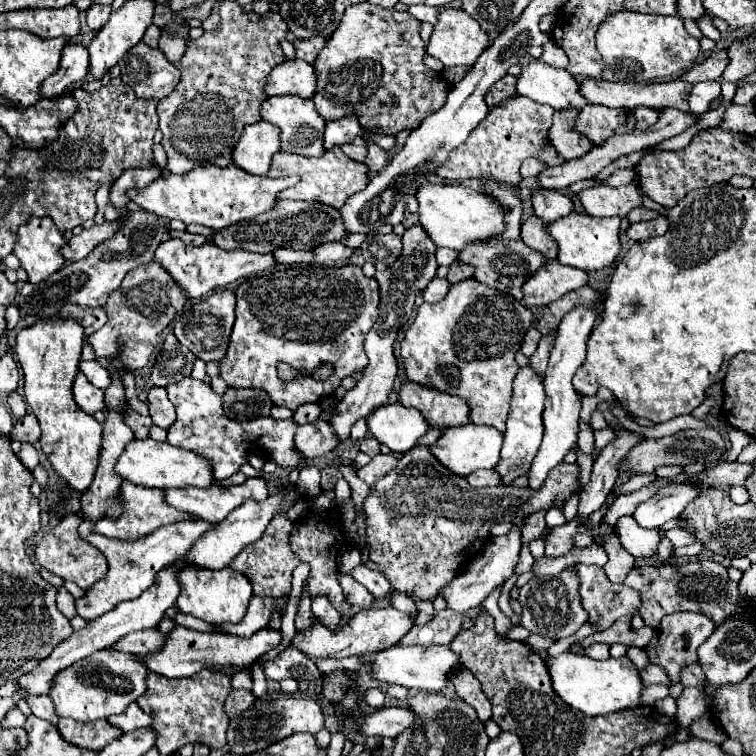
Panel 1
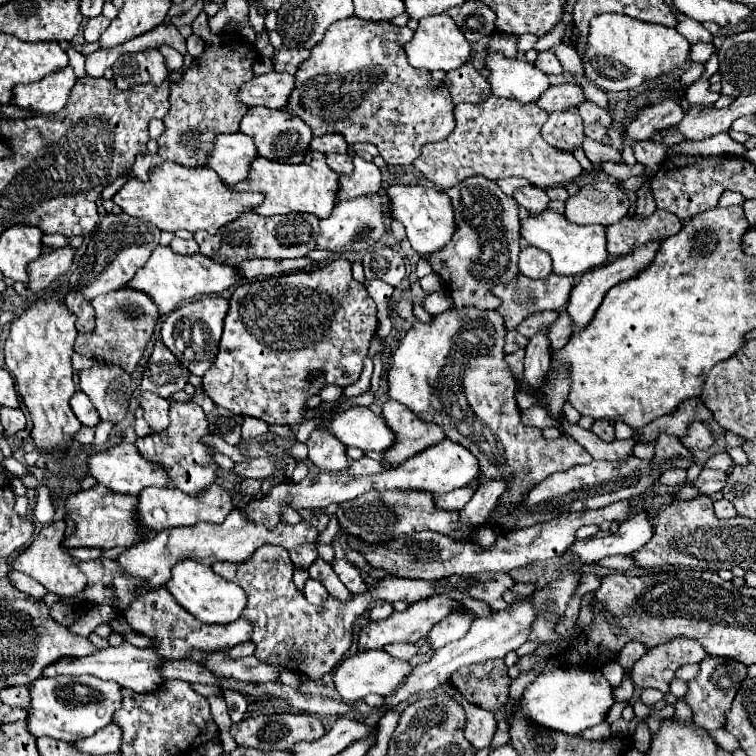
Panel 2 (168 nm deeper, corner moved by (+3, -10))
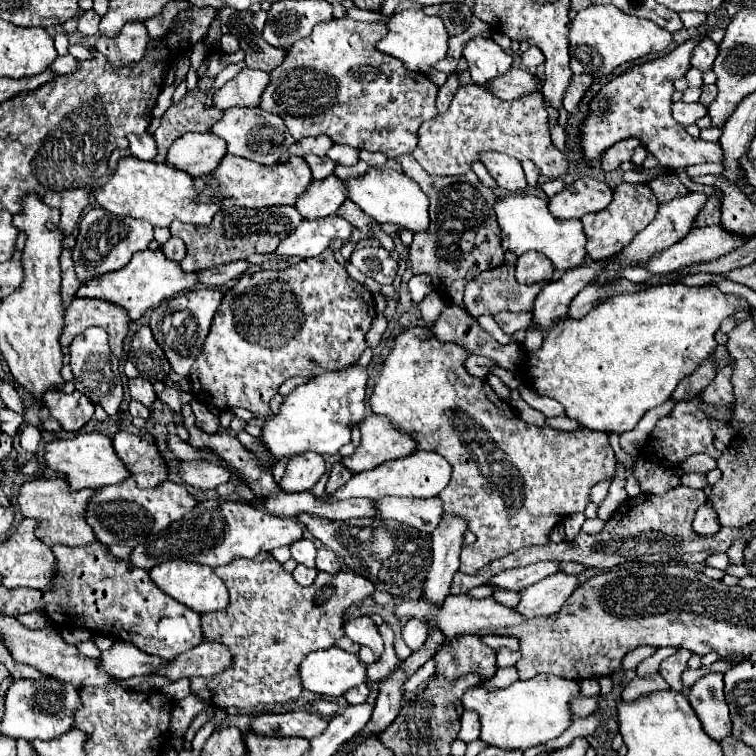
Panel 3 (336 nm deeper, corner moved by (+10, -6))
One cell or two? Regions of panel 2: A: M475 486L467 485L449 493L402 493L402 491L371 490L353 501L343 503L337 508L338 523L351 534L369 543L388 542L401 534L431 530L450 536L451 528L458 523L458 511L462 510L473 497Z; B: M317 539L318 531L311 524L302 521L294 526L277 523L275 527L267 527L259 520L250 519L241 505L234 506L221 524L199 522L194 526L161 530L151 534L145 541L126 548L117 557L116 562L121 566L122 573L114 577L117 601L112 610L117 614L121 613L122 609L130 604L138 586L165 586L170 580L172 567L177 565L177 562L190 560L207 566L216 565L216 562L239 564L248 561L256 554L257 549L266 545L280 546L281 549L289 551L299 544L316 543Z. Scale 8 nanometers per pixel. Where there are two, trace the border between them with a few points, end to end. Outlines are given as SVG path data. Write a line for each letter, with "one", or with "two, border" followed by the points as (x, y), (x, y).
A: two, border (436, 495), (433, 498), (433, 505), (439, 511), (457, 511)
B: one

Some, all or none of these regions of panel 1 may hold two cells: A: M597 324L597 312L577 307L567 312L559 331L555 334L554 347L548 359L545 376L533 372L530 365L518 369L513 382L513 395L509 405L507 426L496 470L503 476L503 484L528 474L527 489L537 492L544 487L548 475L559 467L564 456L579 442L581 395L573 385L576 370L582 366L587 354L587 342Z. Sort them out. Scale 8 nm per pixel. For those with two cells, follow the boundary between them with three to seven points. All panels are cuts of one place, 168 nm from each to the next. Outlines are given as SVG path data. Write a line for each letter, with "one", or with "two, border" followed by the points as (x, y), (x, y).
A: two, border (543, 377), (542, 436), (529, 465), (528, 473)

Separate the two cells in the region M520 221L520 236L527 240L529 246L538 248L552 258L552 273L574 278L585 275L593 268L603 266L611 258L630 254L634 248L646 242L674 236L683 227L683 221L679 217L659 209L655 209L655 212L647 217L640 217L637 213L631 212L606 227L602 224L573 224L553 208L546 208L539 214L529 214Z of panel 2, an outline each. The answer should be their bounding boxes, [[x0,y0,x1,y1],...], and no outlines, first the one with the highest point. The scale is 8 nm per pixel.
[[520,208,611,278],[606,209,683,258]]

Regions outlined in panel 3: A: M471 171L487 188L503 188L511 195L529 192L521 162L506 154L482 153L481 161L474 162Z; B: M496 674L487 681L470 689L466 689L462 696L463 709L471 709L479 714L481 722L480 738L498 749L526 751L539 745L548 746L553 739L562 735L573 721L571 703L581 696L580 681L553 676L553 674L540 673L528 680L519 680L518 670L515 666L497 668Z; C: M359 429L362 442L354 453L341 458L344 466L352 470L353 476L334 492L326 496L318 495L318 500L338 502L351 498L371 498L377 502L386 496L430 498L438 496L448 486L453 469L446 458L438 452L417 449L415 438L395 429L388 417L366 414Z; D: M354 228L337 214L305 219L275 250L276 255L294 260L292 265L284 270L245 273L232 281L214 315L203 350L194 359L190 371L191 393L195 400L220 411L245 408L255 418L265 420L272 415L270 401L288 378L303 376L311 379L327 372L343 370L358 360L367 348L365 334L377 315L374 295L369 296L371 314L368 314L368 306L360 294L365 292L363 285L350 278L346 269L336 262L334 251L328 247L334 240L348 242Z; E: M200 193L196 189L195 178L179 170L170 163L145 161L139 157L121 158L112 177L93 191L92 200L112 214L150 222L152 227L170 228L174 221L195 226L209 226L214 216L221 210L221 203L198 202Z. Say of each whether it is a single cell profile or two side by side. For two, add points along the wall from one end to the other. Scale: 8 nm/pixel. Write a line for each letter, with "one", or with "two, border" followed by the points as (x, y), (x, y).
A: two, border (481, 160), (490, 174), (499, 187)
B: two, border (518, 679), (502, 689), (497, 688), (493, 691), (488, 691), (481, 683)
C: two, border (417, 449), (400, 457), (388, 459), (370, 469), (353, 473)
D: two, border (328, 248), (312, 257), (294, 260)
E: one

